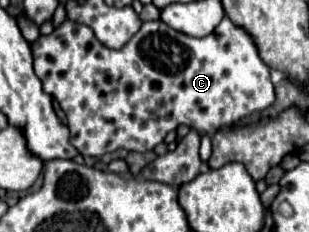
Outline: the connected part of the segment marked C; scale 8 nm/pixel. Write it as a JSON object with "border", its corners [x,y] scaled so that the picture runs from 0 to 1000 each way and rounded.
{"border":[[[738,73],[654,168],[563,134],[531,91],[472,91],[388,220],[317,185],[291,116],[207,91],[155,159],[136,151],[104,185],[104,237],[110,306],[136,341],[142,392],[168,409],[214,487],[227,616],[259,668],[330,677],[375,642],[466,659],[531,608],[531,591],[576,539],[602,539],[641,565],[641,582],[693,582],[718,547],[744,547],[893,435],[874,289],[848,263],[822,159]]]}

